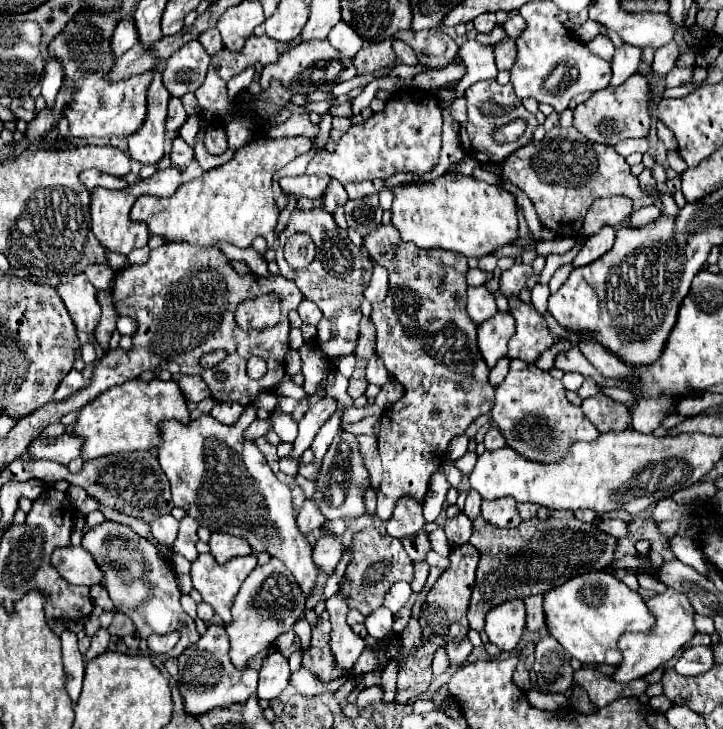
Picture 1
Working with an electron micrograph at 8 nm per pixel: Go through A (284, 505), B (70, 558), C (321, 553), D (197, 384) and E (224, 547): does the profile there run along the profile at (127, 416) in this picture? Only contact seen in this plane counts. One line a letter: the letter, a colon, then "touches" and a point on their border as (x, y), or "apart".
A: touches (164, 421)
B: apart
C: apart
D: touches (182, 390)
E: apart

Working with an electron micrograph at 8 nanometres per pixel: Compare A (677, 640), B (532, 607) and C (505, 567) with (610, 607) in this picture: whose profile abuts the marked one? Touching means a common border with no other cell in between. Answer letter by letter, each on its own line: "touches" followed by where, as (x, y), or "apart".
A: touches (635, 632)
B: touches (543, 610)
C: touches (574, 577)

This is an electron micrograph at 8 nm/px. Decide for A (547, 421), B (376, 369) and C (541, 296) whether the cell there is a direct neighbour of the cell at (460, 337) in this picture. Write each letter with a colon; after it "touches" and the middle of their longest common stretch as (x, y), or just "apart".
A: touches (494, 399)
B: touches (384, 365)
C: apart

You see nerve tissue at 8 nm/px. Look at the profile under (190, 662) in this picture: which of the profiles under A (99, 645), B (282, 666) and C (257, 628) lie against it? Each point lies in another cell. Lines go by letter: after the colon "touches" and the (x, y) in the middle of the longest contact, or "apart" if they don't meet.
A: apart
B: touches (260, 669)
C: touches (229, 651)

